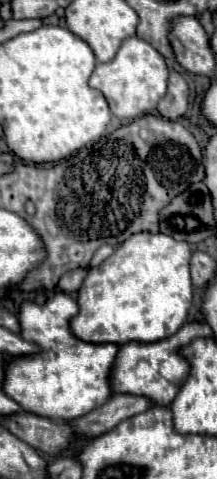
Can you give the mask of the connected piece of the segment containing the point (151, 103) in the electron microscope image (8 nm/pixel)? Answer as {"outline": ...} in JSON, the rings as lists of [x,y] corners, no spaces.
{"outline":[[[129,37],[121,43],[113,61],[99,63],[95,67],[89,85],[105,95],[111,113],[115,117],[135,119],[145,113],[153,113],[157,109],[157,101],[167,93],[167,79],[169,79],[169,69],[165,57],[145,39]]]}

